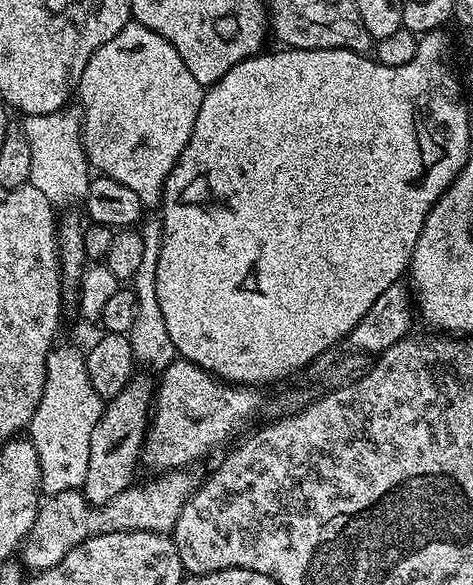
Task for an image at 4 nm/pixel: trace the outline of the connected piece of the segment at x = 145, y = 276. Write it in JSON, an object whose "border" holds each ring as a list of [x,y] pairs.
{"border":[[[148,211],[139,228],[144,243],[144,257],[141,258],[140,269],[131,281],[132,292],[137,302],[137,318],[127,335],[133,348],[136,363],[162,372],[177,358],[178,352],[173,346],[173,340],[165,329],[165,320],[162,317],[161,306],[157,299],[156,272],[157,261],[160,258],[161,242],[163,241],[163,218],[160,211]]]}

